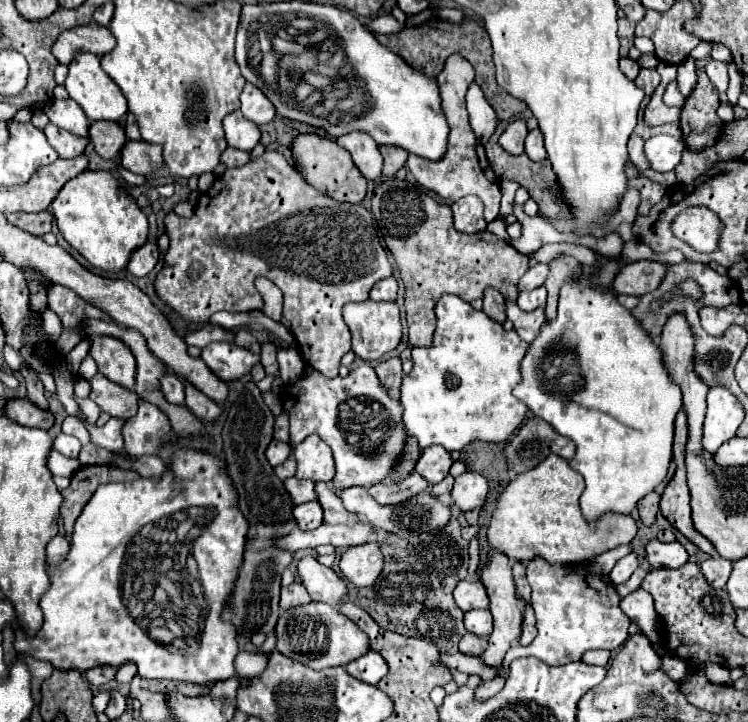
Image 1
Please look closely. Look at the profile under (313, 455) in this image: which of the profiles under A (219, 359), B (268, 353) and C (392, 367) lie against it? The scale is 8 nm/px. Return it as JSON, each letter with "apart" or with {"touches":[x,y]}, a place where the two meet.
{"A":"apart","B":"apart","C":"apart"}

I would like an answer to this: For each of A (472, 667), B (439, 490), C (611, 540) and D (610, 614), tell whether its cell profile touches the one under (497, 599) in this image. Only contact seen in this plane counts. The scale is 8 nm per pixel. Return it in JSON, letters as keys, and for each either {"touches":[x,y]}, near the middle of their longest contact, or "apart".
{"A":{"touches":[488,663]},"B":"apart","C":{"touches":[503,553]},"D":{"touches":[505,654]}}

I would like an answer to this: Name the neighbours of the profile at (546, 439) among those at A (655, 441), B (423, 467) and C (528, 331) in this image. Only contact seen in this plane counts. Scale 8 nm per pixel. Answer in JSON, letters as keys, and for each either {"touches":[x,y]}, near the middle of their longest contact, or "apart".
{"A":{"touches":[558,433]},"B":"apart","C":"apart"}

